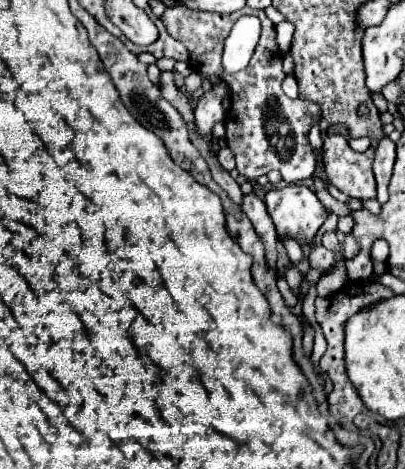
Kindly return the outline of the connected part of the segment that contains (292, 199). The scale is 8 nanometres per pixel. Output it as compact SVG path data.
M290 184L290 186L284 186L284 188L280 188L280 190L274 190L274 196L266 196L266 208L268 208L268 214L270 214L272 220L274 220L278 238L282 240L282 238L290 236L290 238L294 238L298 244L312 244L316 232L320 230L320 226L322 226L324 220L326 220L326 210L324 210L324 206L320 204L318 196L316 196L308 186Z

